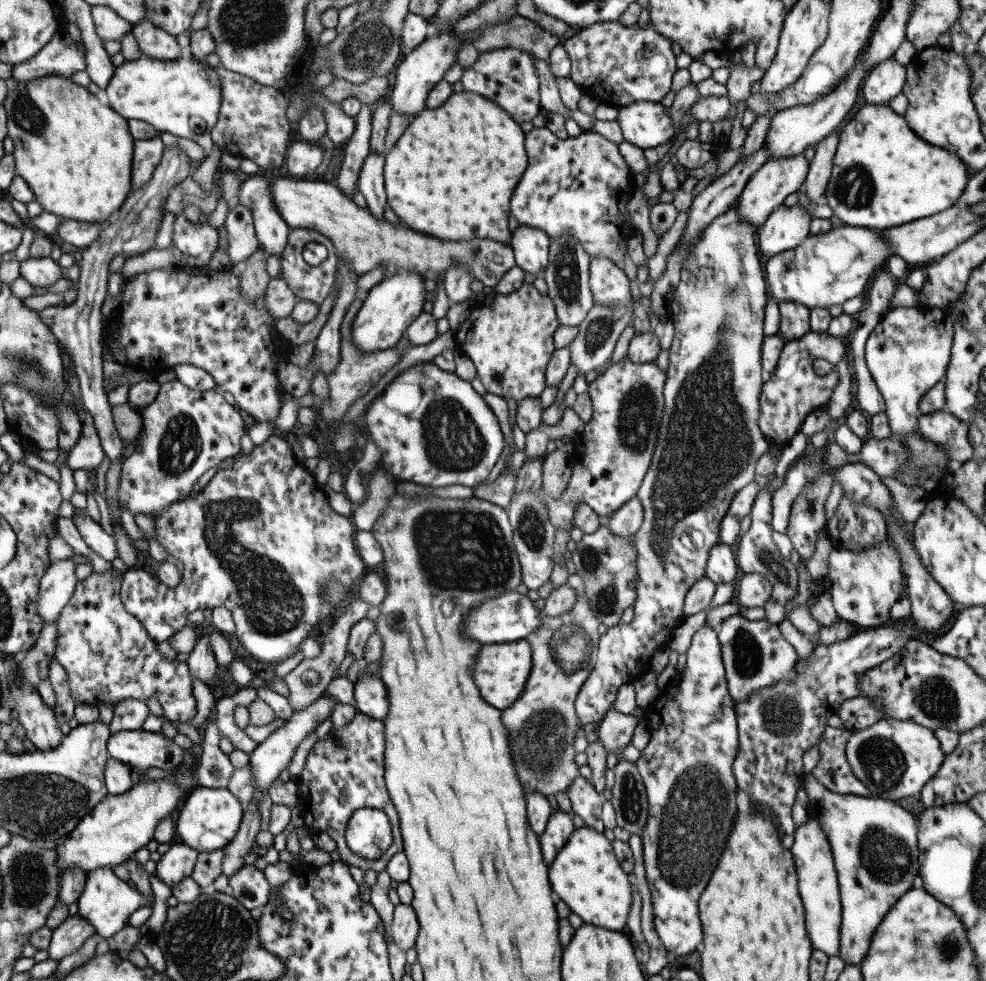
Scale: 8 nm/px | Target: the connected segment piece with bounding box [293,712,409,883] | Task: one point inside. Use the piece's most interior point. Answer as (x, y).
(335, 781)

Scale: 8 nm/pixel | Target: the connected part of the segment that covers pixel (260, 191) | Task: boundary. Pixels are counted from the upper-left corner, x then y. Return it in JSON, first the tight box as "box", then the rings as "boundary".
{"box":[237,175,290,256],"boundary":[[[252,175],[241,181],[237,191],[238,204],[249,209],[258,246],[268,255],[280,256],[283,252],[290,227],[283,223],[275,211],[269,194],[271,178]]]}

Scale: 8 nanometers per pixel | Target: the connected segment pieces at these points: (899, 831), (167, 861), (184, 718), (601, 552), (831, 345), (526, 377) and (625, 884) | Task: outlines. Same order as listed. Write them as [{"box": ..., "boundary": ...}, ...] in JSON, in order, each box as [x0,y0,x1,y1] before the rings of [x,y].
[{"box":[802,773,918,965],"boundary":[[[811,773],[802,775],[804,791],[809,801],[809,812],[817,818],[828,840],[841,904],[841,920],[838,940],[838,958],[844,965],[858,965],[865,956],[875,928],[883,920],[891,906],[918,876],[918,848],[916,845],[916,817],[893,801],[881,796],[859,796],[828,791]]]},{"box":[154,840,197,888],"boundary":[[[175,840],[170,844],[169,849],[160,856],[154,871],[171,888],[182,878],[189,877],[197,853],[194,848]]]},{"box":[54,568,196,722],"boundary":[[[110,568],[103,573],[97,574],[92,573],[87,577],[75,583],[71,598],[67,601],[67,604],[61,609],[59,616],[56,618],[56,637],[55,637],[55,654],[54,657],[59,661],[59,664],[65,669],[66,679],[69,685],[69,694],[71,694],[71,700],[73,700],[74,706],[81,704],[83,706],[95,706],[100,705],[111,706],[112,708],[117,706],[121,700],[139,700],[143,704],[147,704],[147,699],[154,698],[160,704],[162,708],[162,714],[164,718],[168,721],[175,722],[188,722],[191,720],[196,713],[195,698],[192,694],[192,682],[190,679],[190,674],[188,673],[188,668],[185,662],[179,662],[175,659],[165,659],[161,657],[161,654],[157,651],[157,642],[154,641],[145,632],[143,625],[134,617],[131,613],[127,612],[120,601],[119,589],[120,580],[122,574],[117,575],[117,577],[111,577],[112,571],[117,571],[114,568]]]},{"box":[571,522,638,628],"boundary":[[[605,522],[591,533],[583,536],[571,547],[571,562],[584,584],[584,593],[591,610],[602,628],[615,626],[625,608],[629,608],[636,597],[638,583],[635,569],[635,548],[630,541],[633,536],[622,537],[613,534]]]},{"box":[757,331,847,449],"boundary":[[[807,331],[803,336],[783,344],[771,378],[762,382],[758,398],[759,420],[757,425],[768,447],[784,449],[794,434],[800,432],[805,418],[814,411],[825,408],[837,383],[837,374],[830,372],[819,376],[813,371],[813,360],[821,358],[827,364],[836,364],[847,352],[846,341],[831,336],[826,331]]]},{"box":[454,283,559,404],"boundary":[[[524,283],[507,294],[494,293],[492,309],[475,307],[469,317],[454,330],[455,348],[467,356],[475,367],[476,377],[487,393],[506,400],[513,398],[516,404],[523,397],[539,397],[545,387],[545,369],[553,348],[552,334],[559,326],[554,304],[548,295],[541,294],[531,283]]]},{"box":[547,827,632,931],"boundary":[[[579,827],[567,837],[559,854],[547,866],[551,890],[577,914],[584,924],[609,931],[625,931],[631,904],[632,877],[625,874],[612,851],[612,844],[603,833],[591,827]]]}]

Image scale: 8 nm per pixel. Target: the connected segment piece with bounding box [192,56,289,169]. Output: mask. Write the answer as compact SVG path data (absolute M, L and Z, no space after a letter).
M192 57L198 63L203 63L203 66L215 70L215 76L219 76L220 107L216 123L210 132L213 144L217 144L222 152L232 153L240 159L248 158L263 169L281 166L289 144L287 91L256 84L249 76L227 71L219 65L209 67L204 62L204 57Z

